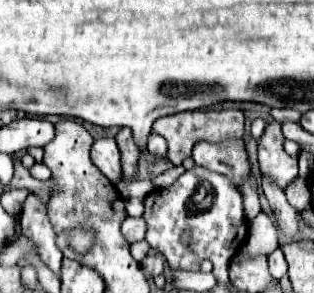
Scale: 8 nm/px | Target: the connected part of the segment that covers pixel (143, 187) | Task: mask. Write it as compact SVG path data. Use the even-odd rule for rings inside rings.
M143 179L143 181L133 181L133 183L125 183L125 191L119 191L125 199L129 199L129 197L139 197L139 199L145 199L151 191L153 191L155 187L153 187L153 183L151 183L151 179Z

